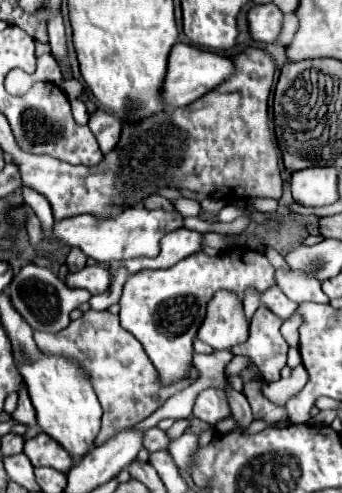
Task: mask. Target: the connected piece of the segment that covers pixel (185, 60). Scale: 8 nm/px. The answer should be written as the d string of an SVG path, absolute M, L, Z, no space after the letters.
M175 43L169 59L167 59L167 77L163 81L163 105L167 107L185 107L205 95L207 91L215 89L227 77L233 75L233 63L217 53L197 49L187 43Z

